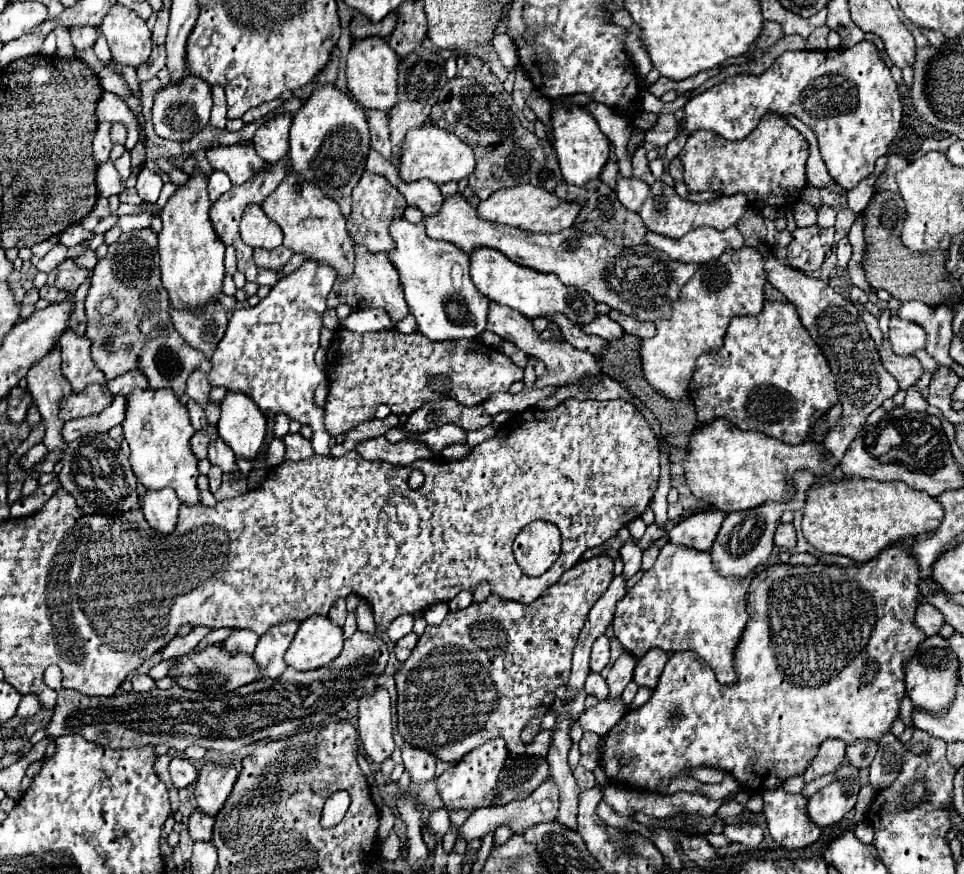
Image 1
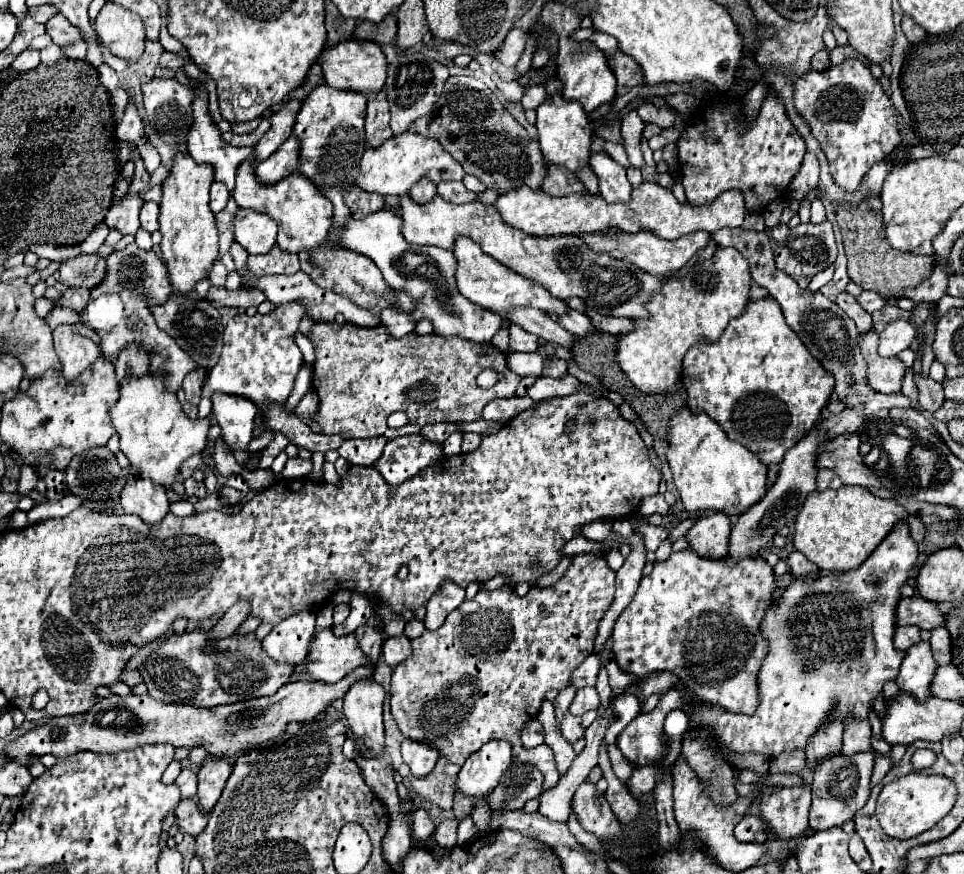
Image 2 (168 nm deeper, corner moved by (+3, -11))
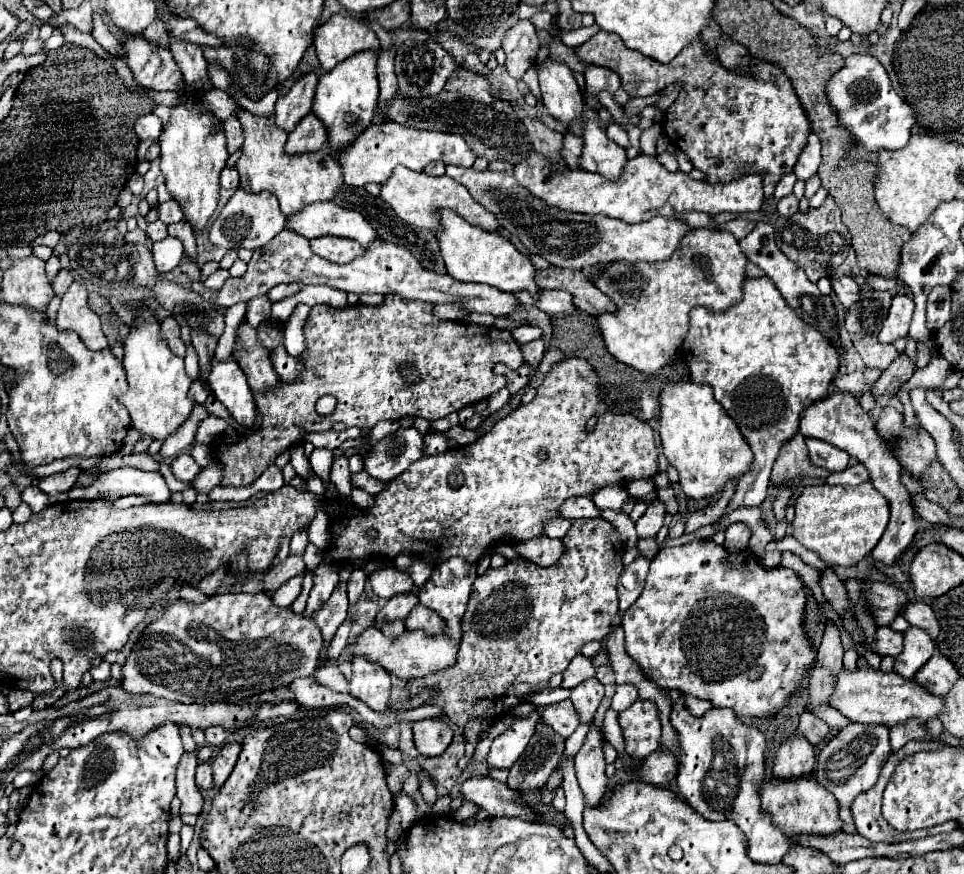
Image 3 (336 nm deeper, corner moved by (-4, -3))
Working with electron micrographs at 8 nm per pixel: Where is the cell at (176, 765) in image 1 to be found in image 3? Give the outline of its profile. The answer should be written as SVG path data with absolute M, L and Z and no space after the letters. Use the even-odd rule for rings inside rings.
M200 763L196 769L196 785L198 789L212 789L212 767L208 763Z

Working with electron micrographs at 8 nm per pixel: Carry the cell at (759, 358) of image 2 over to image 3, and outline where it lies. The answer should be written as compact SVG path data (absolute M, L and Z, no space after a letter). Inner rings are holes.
M746 277L742 299L730 309L692 309L682 355L692 381L710 383L716 401L736 421L754 453L752 471L738 481L738 489L720 519L740 507L760 507L780 447L798 433L802 409L828 395L828 385L840 363L836 347L786 305L768 277Z

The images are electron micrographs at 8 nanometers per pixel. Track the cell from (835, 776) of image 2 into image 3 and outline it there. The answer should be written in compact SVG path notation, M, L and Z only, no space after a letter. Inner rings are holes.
M850 723L844 727L836 737L832 737L820 751L816 761L816 781L828 789L842 807L850 807L852 799L856 799L858 791L868 789L876 783L878 773L886 759L890 757L890 741L888 741L888 727L884 725L864 725L864 723Z

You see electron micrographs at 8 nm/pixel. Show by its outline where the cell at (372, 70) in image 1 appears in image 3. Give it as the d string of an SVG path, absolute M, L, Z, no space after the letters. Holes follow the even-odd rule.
M348 13L332 15L326 23L318 25L314 29L314 47L324 71L330 71L336 63L352 57L354 53L366 49L376 53L380 51L380 43L374 31Z

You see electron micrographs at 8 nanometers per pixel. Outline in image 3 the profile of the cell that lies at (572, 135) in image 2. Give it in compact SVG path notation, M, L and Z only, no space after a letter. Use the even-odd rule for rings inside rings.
M546 59L536 67L542 89L542 103L550 115L566 125L582 121L582 95L568 65Z

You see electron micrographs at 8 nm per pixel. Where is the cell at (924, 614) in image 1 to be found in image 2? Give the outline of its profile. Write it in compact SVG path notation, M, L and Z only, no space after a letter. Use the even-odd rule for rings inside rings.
M917 625L897 627L897 635L893 637L893 645L901 651L907 651L909 647L913 647L919 641L921 641L921 629Z

